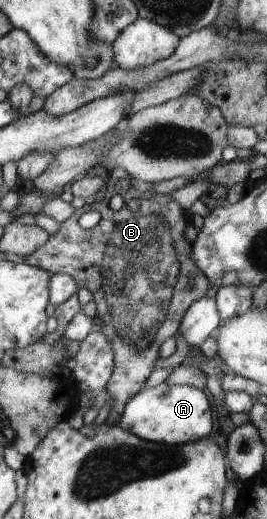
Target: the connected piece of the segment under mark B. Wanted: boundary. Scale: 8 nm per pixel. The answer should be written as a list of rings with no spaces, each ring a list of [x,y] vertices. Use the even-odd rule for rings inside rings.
[[[107,180],[106,185],[107,192],[101,201],[77,208],[69,219],[60,223],[55,233],[49,234],[41,247],[23,257],[30,266],[40,266],[52,274],[69,274],[79,289],[85,287],[93,294],[93,301],[96,303],[95,317],[101,317],[101,323],[96,328],[106,335],[114,353],[114,368],[106,387],[111,409],[105,424],[117,426],[125,404],[136,393],[141,393],[145,385],[149,385],[149,377],[153,377],[157,361],[161,361],[161,349],[165,349],[165,341],[169,341],[169,337],[177,337],[185,312],[192,303],[206,295],[211,282],[200,272],[196,262],[189,259],[189,243],[183,237],[187,219],[178,202],[171,201],[163,194],[146,199],[127,180]],[[114,195],[123,199],[121,209],[117,211],[109,206],[109,200]],[[135,199],[140,199],[140,207],[133,211],[129,205]],[[88,211],[99,211],[101,219],[93,228],[83,229],[79,226],[78,219]]]

